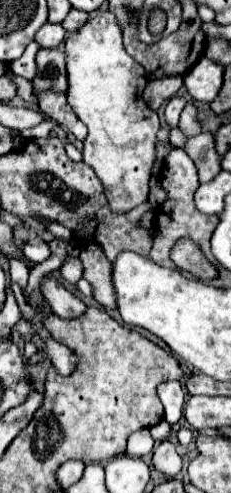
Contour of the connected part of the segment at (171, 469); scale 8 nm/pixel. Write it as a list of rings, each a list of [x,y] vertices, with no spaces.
[[[161,441],[155,445],[153,467],[167,477],[175,477],[181,471],[181,457],[171,441]]]

